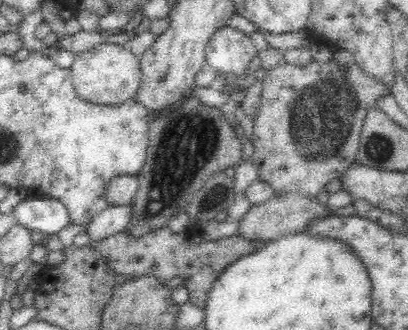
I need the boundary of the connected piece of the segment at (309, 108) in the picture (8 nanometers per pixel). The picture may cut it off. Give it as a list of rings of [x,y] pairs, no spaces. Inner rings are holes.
[[[283,59],[278,65],[267,70],[261,83],[263,85],[263,90],[259,107],[257,108],[256,115],[252,121],[253,132],[251,133],[251,142],[254,145],[254,156],[251,163],[258,168],[258,179],[268,183],[276,194],[281,194],[282,192],[300,192],[301,194],[312,197],[316,197],[316,195],[333,179],[342,177],[351,165],[355,163],[360,144],[360,135],[368,109],[377,109],[376,101],[378,101],[380,97],[384,97],[391,93],[388,84],[384,84],[380,78],[370,76],[368,72],[364,72],[362,68],[358,68],[356,63],[352,64],[349,68],[346,68],[334,63],[333,60],[329,60],[325,63],[318,63],[318,61],[312,59],[307,65],[300,66],[290,64]]]

